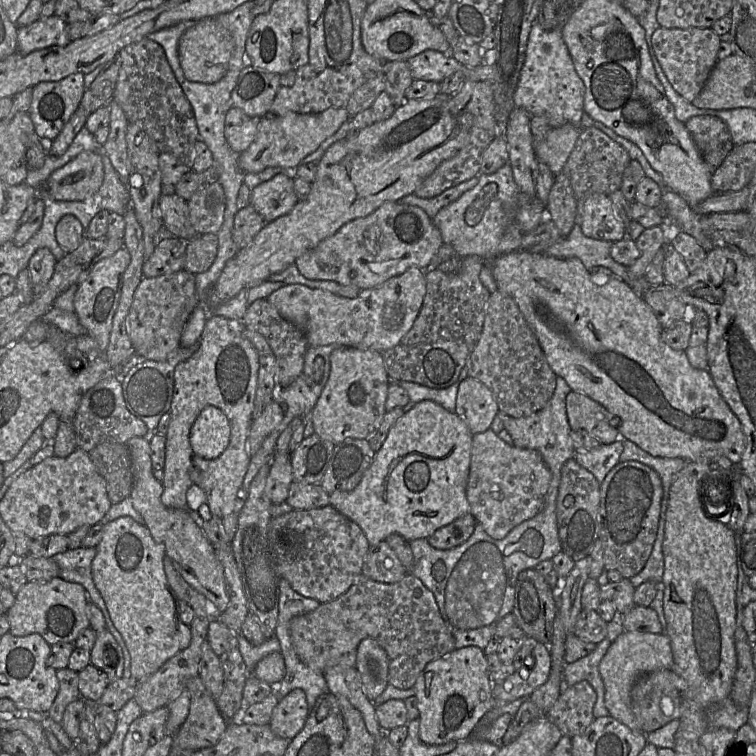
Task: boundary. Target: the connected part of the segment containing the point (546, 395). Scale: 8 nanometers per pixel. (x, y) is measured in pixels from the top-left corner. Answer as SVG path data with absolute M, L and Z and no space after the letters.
M499 290L491 293L489 297L480 338L468 357L465 367L467 377L479 380L491 390L499 411L514 418L529 416L541 410L556 388L557 375L550 368L531 327L514 299Z

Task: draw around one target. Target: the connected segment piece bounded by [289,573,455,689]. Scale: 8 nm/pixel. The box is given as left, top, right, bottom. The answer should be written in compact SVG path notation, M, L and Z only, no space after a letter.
M360 573L347 592L337 599L320 604L310 613L292 618L289 631L299 659L320 673L333 666L355 667L359 643L365 638L375 639L388 656L388 683L399 689L413 687L416 678L430 661L455 649L454 637L440 615L434 595L418 578L408 573L393 584L373 581Z

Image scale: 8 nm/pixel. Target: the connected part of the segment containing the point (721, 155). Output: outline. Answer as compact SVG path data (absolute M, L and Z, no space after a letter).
M694 116L685 127L712 170L717 169L735 147L728 126L716 116Z

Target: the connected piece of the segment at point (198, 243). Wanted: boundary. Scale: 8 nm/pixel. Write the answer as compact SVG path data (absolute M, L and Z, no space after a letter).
M204 233L189 240L185 251L184 270L194 275L206 271L216 257L217 248L217 233Z

